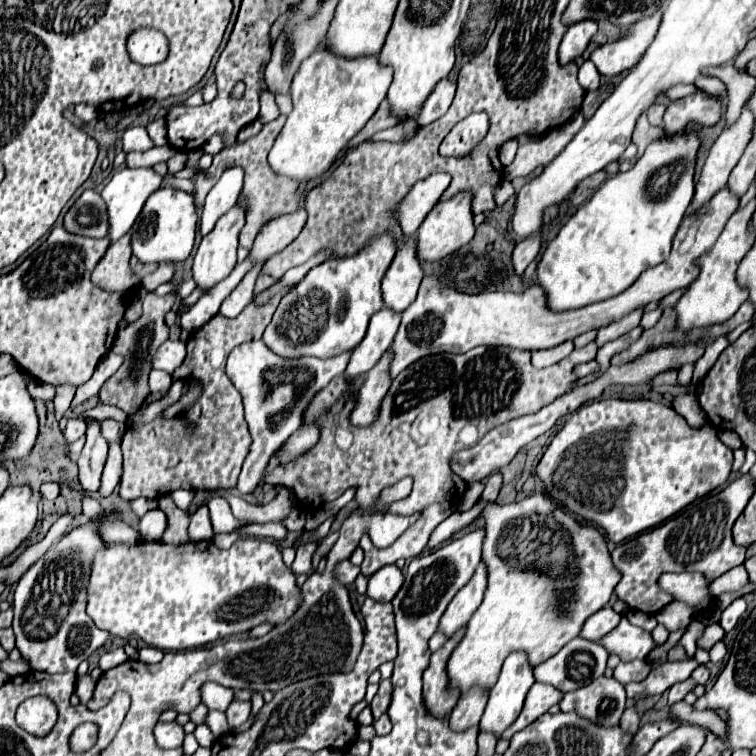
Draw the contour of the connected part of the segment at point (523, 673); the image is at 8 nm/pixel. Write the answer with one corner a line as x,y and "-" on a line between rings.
514,652
504,660
500,678
490,690
488,706
480,720
480,732
490,732
496,738
518,718
526,692
534,684
532,668
524,652

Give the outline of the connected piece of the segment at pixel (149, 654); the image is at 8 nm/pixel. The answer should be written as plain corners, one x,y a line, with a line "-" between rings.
145,647
139,650
139,660
147,664
156,664
162,660
164,653
156,648

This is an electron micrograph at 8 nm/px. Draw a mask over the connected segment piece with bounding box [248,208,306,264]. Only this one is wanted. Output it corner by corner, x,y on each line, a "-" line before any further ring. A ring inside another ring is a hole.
298,208
292,214
282,214
282,216
276,216
274,220
268,220
260,228
260,232
250,248
248,258
254,264
264,264
270,256
284,250
300,234
304,220
306,220
304,208

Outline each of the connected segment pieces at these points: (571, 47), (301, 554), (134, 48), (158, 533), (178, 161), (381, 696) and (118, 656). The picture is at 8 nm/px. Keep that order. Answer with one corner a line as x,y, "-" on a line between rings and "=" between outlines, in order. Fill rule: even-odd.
592,18
572,24
560,44
560,64
566,64
568,60
574,60
576,56
580,56
586,50
590,38
596,34
596,30
598,30
598,22
=
308,542
308,544
302,544
298,546
296,550
296,560
292,564
292,570
296,574
312,574
312,554
316,552
318,548
318,542
=
154,28
136,30
128,38
128,50
132,60
136,60
138,64
158,64
168,54
164,34
=
160,508
148,510
142,518
140,518
140,534
148,540
148,542
158,542
162,540
164,532
168,528
168,518
=
176,152
166,164
168,164
168,172
170,172
170,174
176,174
178,170
184,168
184,164
186,164
186,154
184,154
184,152
=
380,680
380,688
378,688
378,692
376,692
376,696
374,696
372,704
370,704
374,720
378,720
380,714
384,714
388,710
390,696
392,696
392,684
390,684
390,680
=
116,648
116,650
110,650
106,656
102,656
98,664
106,672
106,670
110,670
110,668
114,668
114,666
126,662
126,660
128,660
128,654
124,652
124,648

